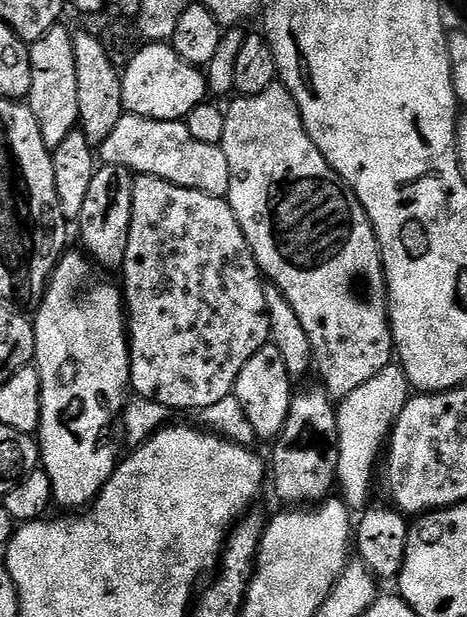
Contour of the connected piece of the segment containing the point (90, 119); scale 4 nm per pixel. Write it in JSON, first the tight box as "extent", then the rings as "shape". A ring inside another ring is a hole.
{"extent":[71,32,125,146],"shape":[[[91,32],[74,33],[71,45],[73,58],[77,58],[77,110],[79,111],[78,127],[92,146],[98,146],[113,134],[113,126],[121,122],[125,111],[122,106],[122,75],[113,62],[109,62],[109,54],[105,54],[105,46],[98,35]]]}

